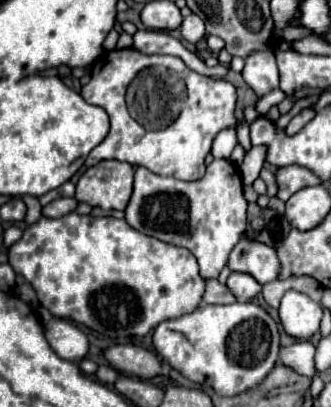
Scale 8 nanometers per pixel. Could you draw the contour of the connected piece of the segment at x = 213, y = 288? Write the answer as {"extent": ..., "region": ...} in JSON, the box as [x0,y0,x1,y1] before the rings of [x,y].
{"extent":[202,279,236,303],"region":[[[208,279],[202,301],[204,303],[234,303],[236,299],[234,295],[230,295],[230,291],[226,291],[222,283],[218,283],[218,279]]]}

